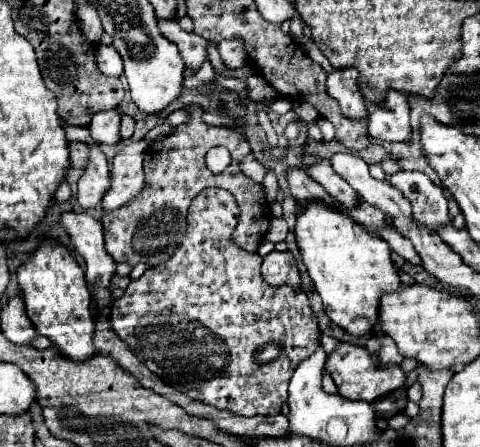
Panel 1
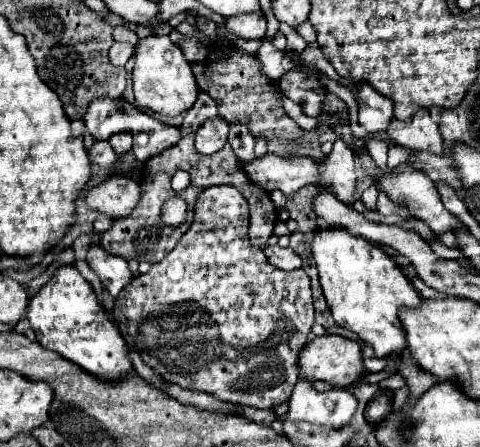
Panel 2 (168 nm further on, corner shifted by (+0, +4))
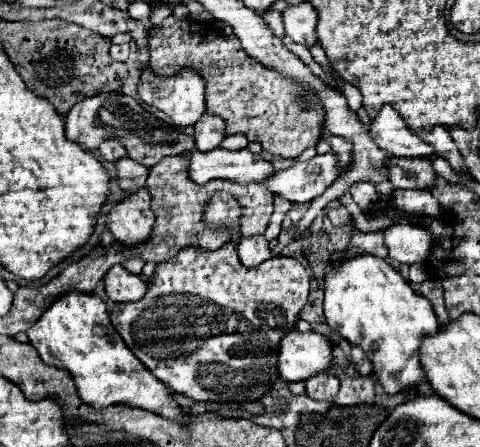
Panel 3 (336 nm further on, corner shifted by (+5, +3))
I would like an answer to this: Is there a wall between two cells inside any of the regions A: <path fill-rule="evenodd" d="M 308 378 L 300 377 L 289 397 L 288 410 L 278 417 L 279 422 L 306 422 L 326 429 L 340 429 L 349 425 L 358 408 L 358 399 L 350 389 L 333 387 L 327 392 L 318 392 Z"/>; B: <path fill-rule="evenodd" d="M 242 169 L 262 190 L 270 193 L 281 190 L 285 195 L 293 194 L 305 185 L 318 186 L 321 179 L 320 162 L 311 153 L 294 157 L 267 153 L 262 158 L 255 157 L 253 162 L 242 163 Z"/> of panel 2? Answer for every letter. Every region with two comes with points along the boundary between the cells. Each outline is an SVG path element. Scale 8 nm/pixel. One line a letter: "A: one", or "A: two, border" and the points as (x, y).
A: one
B: one

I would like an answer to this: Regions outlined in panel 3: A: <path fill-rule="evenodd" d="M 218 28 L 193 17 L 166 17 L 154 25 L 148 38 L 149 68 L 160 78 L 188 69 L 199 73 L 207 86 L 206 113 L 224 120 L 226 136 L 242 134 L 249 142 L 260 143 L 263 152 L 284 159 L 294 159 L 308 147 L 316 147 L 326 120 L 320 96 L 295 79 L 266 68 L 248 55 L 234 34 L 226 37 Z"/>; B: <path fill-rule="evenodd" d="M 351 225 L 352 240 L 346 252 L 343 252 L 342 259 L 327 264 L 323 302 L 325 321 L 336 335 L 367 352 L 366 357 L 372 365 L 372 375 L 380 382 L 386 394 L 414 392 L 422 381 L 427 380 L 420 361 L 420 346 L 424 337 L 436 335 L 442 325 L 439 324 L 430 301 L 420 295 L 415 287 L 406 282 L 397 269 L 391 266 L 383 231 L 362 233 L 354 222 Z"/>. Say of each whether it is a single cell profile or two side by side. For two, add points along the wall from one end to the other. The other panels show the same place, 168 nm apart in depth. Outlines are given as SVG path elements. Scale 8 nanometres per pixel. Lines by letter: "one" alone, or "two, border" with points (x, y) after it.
A: one
B: two, border (342, 258), (367, 253), (387, 259)

